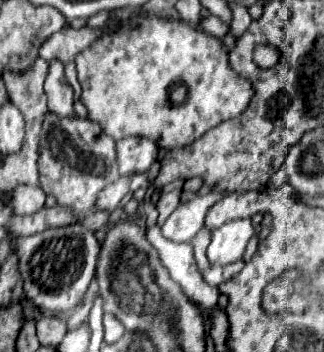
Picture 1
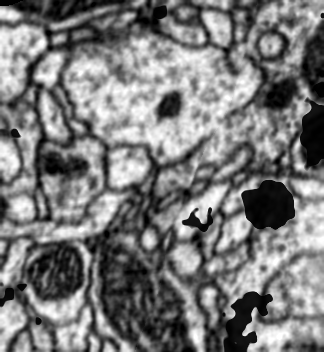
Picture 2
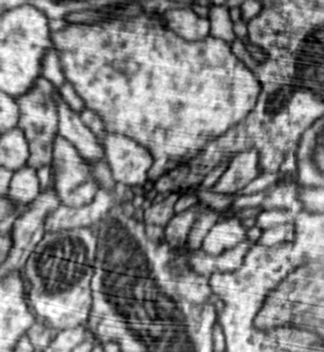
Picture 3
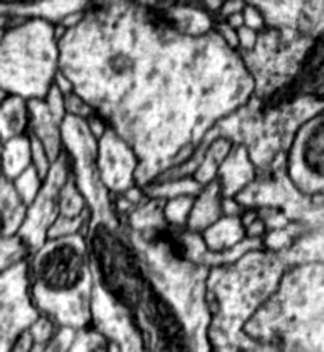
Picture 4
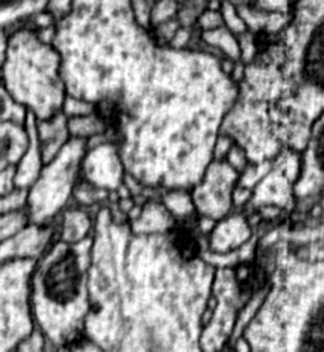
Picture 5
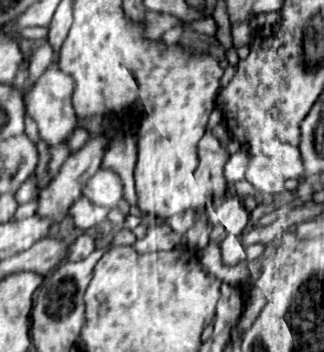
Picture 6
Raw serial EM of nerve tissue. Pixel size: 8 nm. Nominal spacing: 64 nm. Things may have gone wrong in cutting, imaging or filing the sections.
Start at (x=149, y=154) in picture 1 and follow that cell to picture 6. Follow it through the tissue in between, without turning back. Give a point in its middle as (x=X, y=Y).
(x=105, y=190)

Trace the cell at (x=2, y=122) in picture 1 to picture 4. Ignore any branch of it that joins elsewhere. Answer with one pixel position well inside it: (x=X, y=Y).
(x=17, y=154)

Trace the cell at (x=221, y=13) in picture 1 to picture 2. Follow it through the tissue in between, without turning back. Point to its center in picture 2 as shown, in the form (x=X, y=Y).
(x=218, y=25)

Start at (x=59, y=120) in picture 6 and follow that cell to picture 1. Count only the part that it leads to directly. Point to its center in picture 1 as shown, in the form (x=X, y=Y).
(x=13, y=44)

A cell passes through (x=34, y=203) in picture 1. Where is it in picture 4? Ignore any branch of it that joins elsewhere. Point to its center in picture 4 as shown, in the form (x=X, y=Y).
(x=28, y=185)

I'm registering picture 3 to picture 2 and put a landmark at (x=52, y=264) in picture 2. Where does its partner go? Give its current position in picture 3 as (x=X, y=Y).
(x=56, y=252)

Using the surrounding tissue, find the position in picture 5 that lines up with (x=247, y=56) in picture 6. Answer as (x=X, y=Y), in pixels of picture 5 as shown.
(x=250, y=64)

